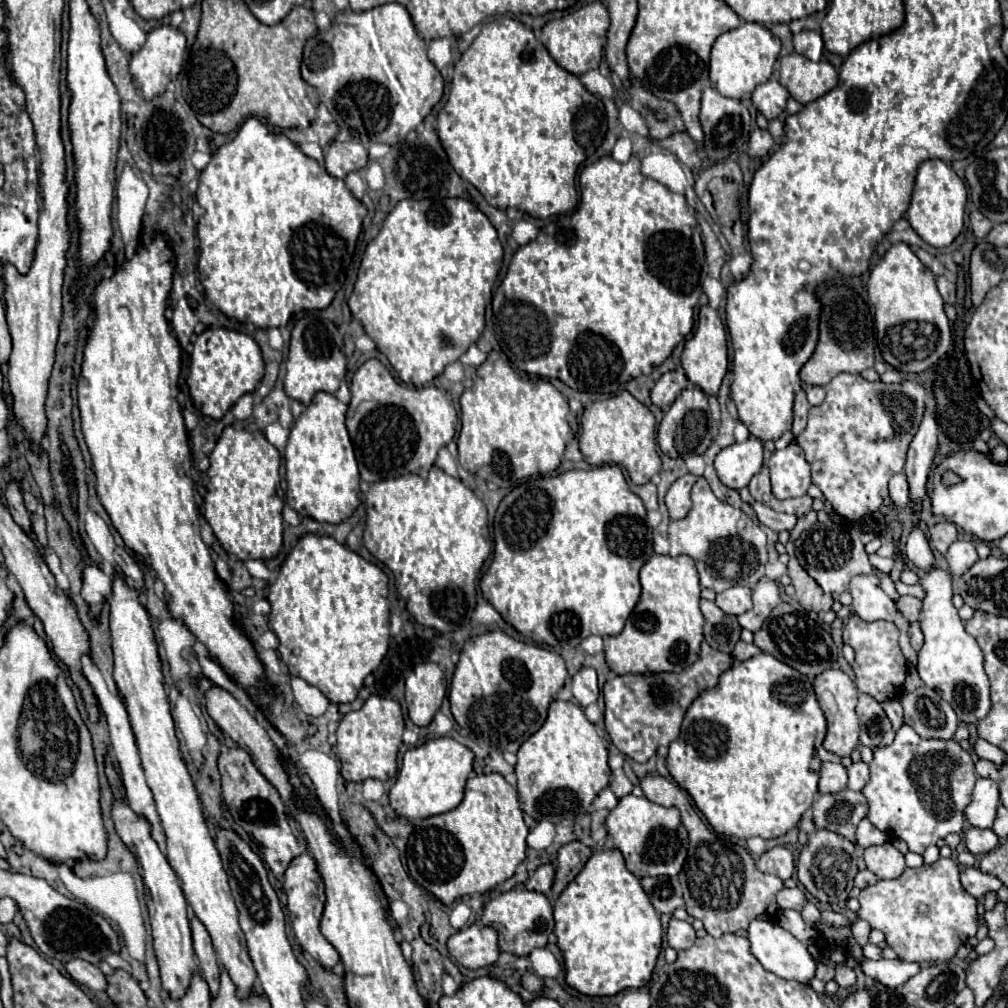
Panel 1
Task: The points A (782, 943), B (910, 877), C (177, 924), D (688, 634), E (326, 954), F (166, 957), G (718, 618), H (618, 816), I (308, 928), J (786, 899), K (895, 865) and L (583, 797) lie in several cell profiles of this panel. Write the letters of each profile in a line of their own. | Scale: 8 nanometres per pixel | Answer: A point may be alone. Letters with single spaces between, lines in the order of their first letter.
A
B
C F
D
E I
G
H
J
K
L

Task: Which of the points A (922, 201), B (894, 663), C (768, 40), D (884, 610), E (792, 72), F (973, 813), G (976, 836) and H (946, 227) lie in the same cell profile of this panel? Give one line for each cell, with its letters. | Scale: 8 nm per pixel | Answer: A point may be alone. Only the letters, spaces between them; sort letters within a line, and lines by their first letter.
A H
B
C
D
E
F
G

